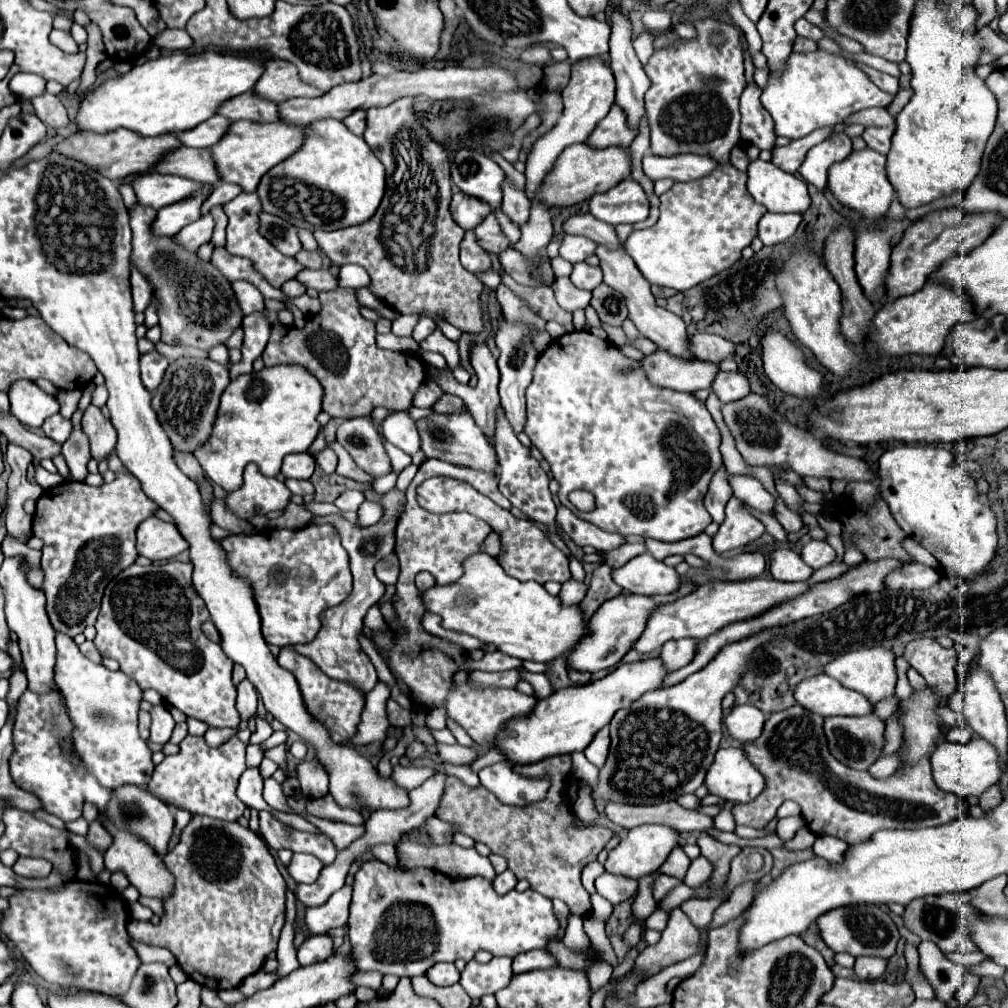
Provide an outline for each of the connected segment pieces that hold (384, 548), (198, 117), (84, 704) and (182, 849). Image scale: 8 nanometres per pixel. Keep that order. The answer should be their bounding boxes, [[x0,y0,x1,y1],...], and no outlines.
[[294,490,404,692],[76,52,262,138],[54,634,154,790],[128,816,286,990]]

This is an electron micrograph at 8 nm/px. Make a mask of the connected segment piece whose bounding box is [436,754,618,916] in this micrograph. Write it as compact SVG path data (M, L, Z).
M568 754L544 758L528 766L514 766L514 770L524 776L548 774L552 782L546 800L524 808L500 804L496 796L490 794L484 786L468 788L458 778L448 776L444 796L440 800L440 808L436 810L436 816L452 824L456 832L468 834L476 842L486 844L494 854L504 856L508 860L508 870L512 870L518 880L526 878L532 890L544 894L550 900L560 898L568 904L572 914L584 916L592 910L592 904L590 904L590 894L580 884L580 872L588 862L596 860L598 852L606 846L606 842L618 834L602 826L594 826L594 828L572 826L572 818L574 818L572 810L560 806L562 786L570 774L570 766L572 760Z

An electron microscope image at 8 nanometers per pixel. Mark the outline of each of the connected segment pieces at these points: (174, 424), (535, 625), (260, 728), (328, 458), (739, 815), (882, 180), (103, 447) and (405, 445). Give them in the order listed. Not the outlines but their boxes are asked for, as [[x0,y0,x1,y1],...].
[[152,358,230,452],[422,552,586,662],[250,718,274,744],[314,448,338,474],[732,704,960,844],[828,146,894,220],[82,406,116,460],[382,412,420,456]]

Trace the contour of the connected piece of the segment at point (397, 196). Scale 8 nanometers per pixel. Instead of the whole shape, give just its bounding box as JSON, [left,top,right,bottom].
[314,98,482,332]

